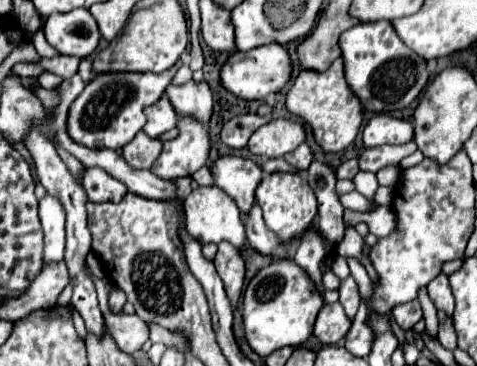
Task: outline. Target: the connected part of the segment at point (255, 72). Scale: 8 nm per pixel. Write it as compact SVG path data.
M280 44L258 46L248 52L234 52L220 68L222 86L242 100L262 100L270 92L278 92L290 80L290 56Z

